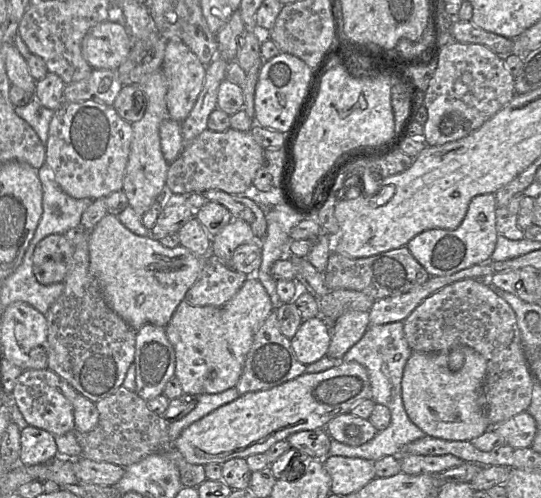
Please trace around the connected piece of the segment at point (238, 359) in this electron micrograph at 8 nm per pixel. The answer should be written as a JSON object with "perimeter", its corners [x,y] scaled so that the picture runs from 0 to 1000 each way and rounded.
{"perimeter":[[[462,554],[436,592],[409,616],[355,614],[338,602],[305,657],[323,707],[323,755],[338,789],[366,795],[433,779],[471,671],[508,618],[506,602],[471,554]]]}

